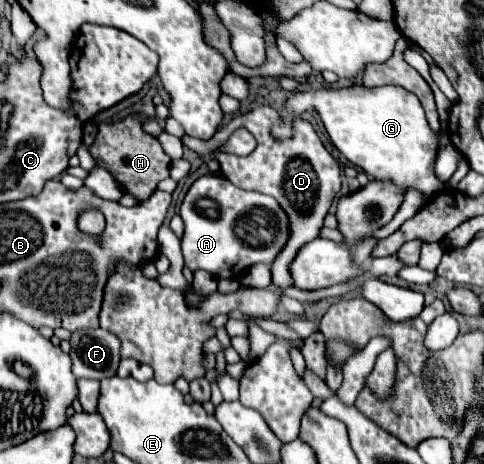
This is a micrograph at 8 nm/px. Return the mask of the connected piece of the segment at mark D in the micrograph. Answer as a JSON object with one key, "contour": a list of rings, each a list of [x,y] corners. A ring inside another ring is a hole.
{"contour":[[[258,106],[246,114],[234,116],[228,124],[224,124],[212,140],[204,142],[198,138],[188,135],[182,137],[182,142],[191,150],[198,154],[212,154],[222,168],[222,174],[236,184],[242,190],[254,190],[268,194],[278,200],[280,208],[288,214],[288,240],[276,260],[272,262],[272,284],[280,290],[292,286],[292,274],[290,274],[290,264],[298,250],[308,244],[310,240],[318,238],[322,226],[324,226],[324,216],[328,214],[334,196],[340,192],[342,178],[340,178],[340,166],[336,158],[324,148],[320,142],[318,134],[306,120],[296,120],[294,124],[294,138],[286,142],[276,142],[270,136],[270,124],[278,120],[278,112],[270,106]],[[236,128],[246,128],[258,142],[256,150],[248,156],[234,156],[234,154],[224,154],[218,152],[218,146],[222,146],[224,140],[236,130]]]}

